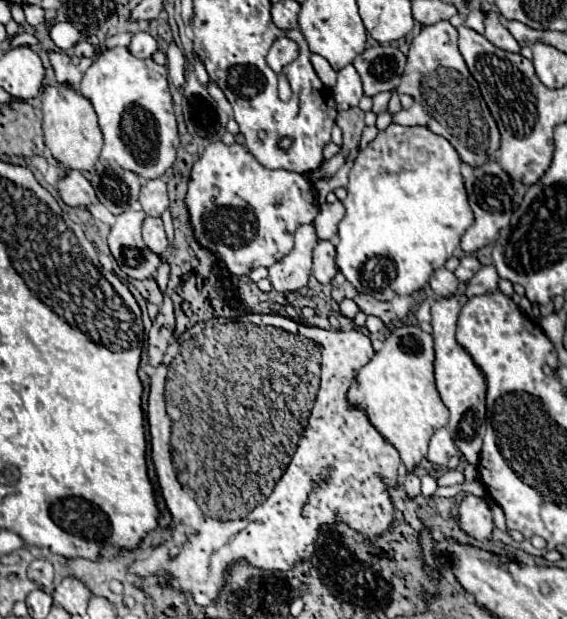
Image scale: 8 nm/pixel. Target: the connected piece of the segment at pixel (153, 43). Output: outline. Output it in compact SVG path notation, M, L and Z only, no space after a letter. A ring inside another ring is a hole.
M137 32L137 34L133 36L131 44L129 44L129 50L131 50L131 54L137 56L137 58L151 58L151 56L159 50L159 46L157 46L157 40L155 40L151 34L147 34L147 32Z

